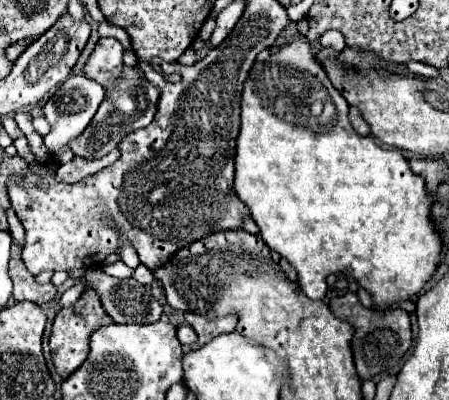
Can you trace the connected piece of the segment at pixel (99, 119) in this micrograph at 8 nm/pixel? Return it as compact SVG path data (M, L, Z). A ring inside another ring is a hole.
M122 77L114 83L114 89L106 89L106 99L98 107L98 113L94 115L90 125L68 143L68 147L72 149L74 155L86 157L86 159L108 155L112 149L116 149L116 145L120 143L122 137L126 137L134 129L150 125L156 115L156 107L158 107L158 89L156 87L152 87L142 77L136 77L136 79Z

